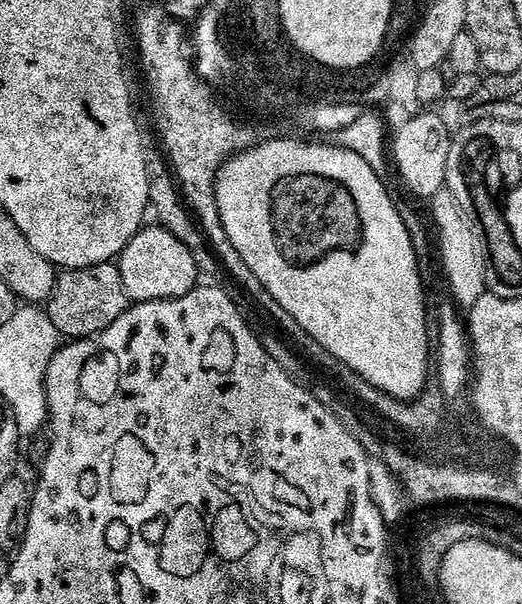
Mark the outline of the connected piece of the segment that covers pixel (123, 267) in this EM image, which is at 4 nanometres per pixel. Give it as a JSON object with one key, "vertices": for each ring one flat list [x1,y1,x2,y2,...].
{"vertices":[[159,224,145,225,128,241,118,255,122,288,132,302,177,298,197,285,197,255,177,236]]}

